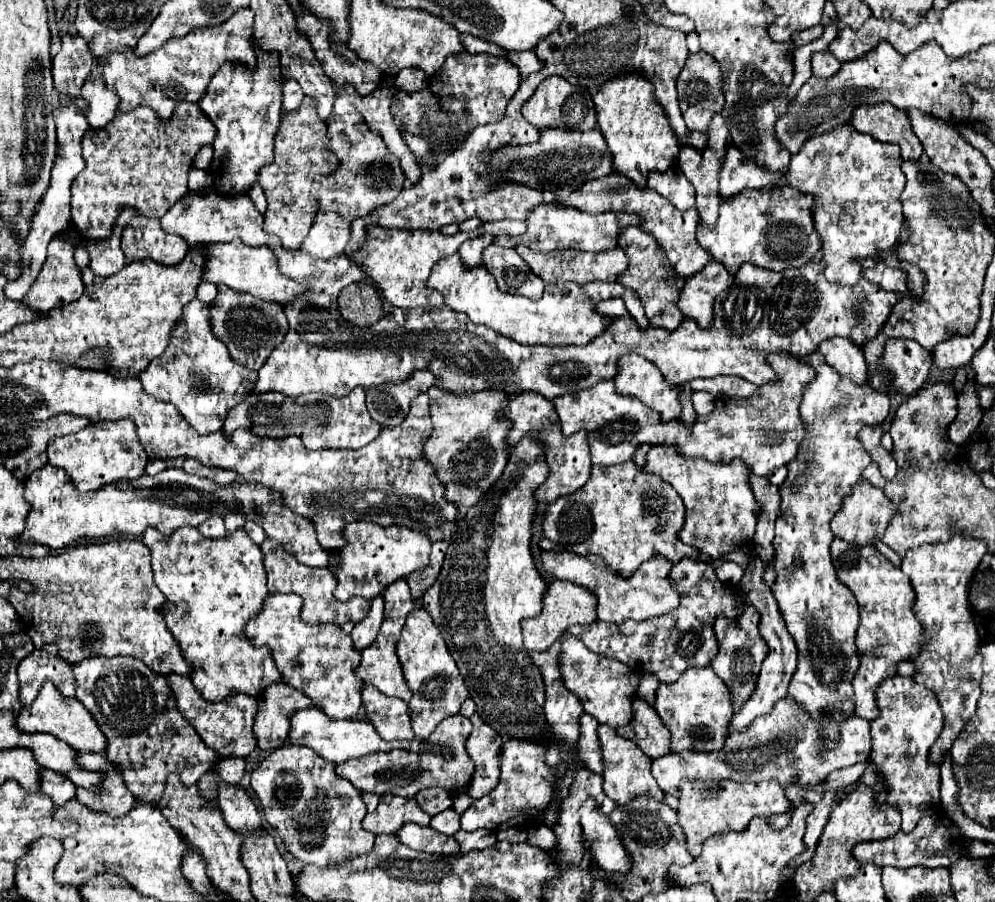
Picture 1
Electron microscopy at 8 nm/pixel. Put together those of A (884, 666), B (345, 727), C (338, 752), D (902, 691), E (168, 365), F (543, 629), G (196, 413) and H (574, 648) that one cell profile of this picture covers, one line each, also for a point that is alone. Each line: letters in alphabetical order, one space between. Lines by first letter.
A
B C
D
E G
F
H

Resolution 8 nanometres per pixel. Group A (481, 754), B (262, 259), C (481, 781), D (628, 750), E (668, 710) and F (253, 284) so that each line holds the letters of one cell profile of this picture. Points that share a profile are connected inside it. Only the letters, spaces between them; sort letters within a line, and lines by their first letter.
A C
B F
D
E

